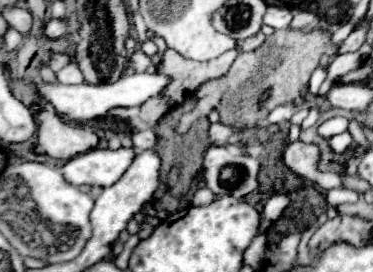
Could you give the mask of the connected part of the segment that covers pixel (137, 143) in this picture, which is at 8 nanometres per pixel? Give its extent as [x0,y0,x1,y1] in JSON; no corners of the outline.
[128,129,156,151]

